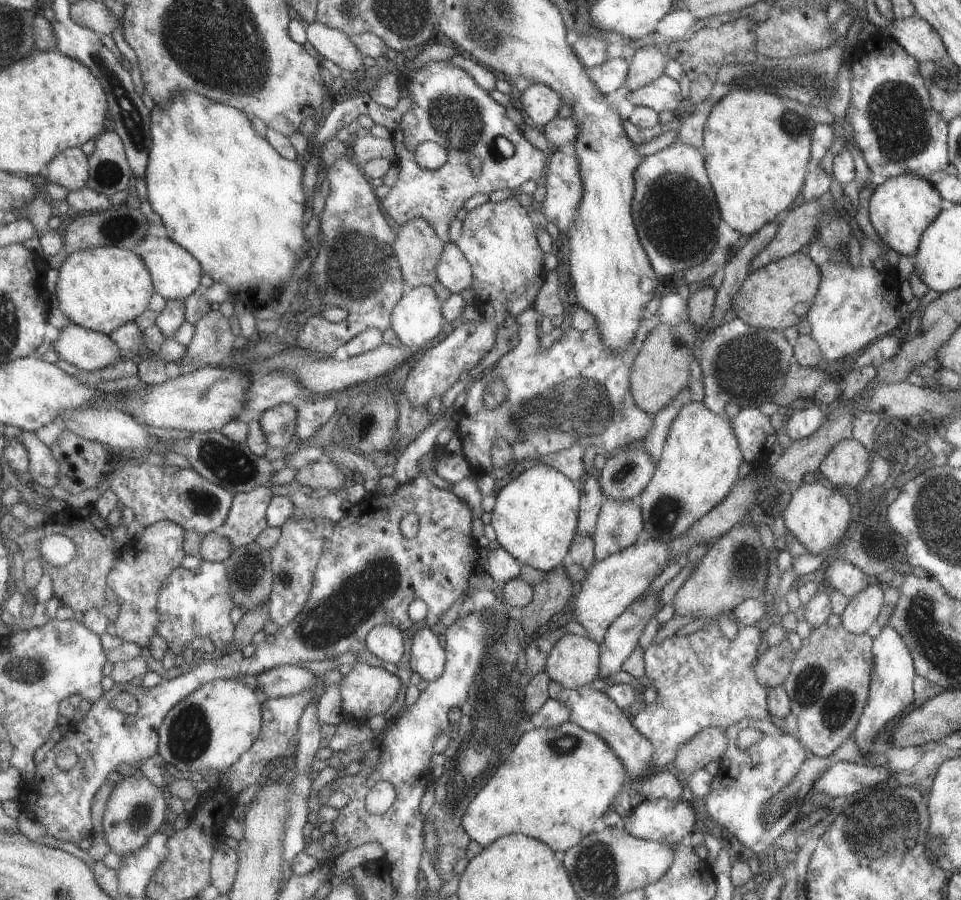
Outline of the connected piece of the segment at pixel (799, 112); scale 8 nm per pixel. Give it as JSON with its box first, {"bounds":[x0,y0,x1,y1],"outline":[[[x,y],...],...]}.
{"bounds":[700,90,816,235],"outline":[[[733,90],[728,91],[712,108],[705,122],[703,130],[703,143],[700,148],[704,157],[706,172],[711,182],[715,199],[721,214],[721,219],[742,235],[754,234],[758,232],[765,224],[773,221],[782,210],[790,210],[799,201],[799,192],[804,184],[807,175],[807,166],[809,165],[811,153],[811,136],[816,123],[808,115],[808,107],[797,100],[777,95],[776,93],[767,93],[757,90]]]}

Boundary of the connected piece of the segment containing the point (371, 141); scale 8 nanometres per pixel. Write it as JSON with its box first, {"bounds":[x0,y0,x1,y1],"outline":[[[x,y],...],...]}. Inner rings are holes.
{"bounds":[351,132,399,167],"outline":[[[372,132],[359,139],[353,139],[351,147],[351,152],[362,167],[374,159],[388,159],[394,164],[399,162],[397,143],[393,139],[380,138]]]}

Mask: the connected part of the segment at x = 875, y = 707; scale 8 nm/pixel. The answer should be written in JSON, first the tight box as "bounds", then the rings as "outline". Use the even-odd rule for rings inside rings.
{"bounds":[850,625,917,750],"outline":[[[886,625],[880,634],[873,638],[871,651],[873,669],[869,695],[863,713],[850,736],[862,750],[870,748],[872,739],[888,724],[889,720],[900,716],[900,714],[905,714],[904,710],[913,701],[913,682],[917,675],[910,650],[893,626]]]}

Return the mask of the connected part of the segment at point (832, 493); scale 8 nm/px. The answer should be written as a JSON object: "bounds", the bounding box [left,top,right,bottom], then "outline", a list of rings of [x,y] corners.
{"bounds":[784,481,855,554],"outline":[[[821,481],[801,483],[792,491],[792,497],[785,511],[784,526],[802,543],[808,553],[820,554],[828,547],[837,544],[847,532],[851,531],[855,517],[855,506],[851,503],[848,493],[838,487],[831,488]]]}

